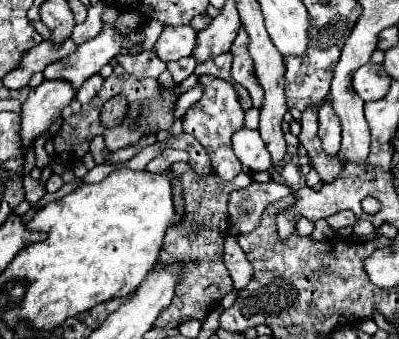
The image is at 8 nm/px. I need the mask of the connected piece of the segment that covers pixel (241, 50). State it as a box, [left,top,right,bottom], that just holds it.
[230,27,264,109]

